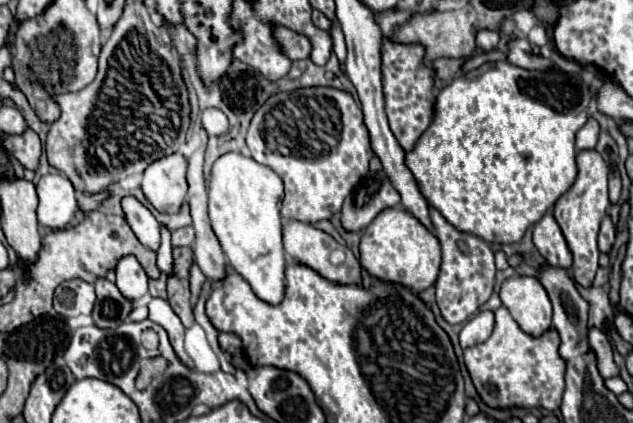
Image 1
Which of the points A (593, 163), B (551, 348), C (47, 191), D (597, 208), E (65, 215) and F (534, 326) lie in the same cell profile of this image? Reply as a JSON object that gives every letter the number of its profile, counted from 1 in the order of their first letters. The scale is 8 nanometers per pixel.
{"A":1,"B":2,"C":3,"D":1,"E":3,"F":4}

